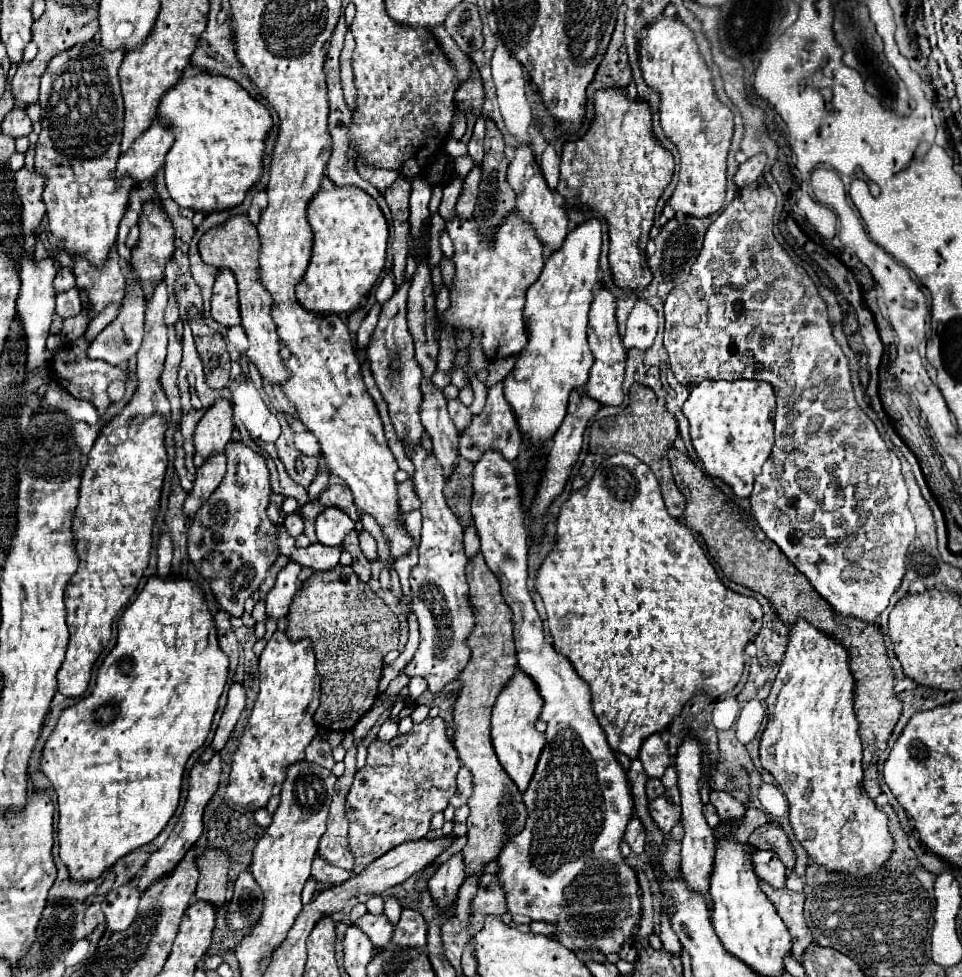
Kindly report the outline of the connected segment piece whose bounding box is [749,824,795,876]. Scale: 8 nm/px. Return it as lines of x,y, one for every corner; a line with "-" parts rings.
777,824
759,826
749,836
749,842
751,842
751,846
761,848
761,850
773,850
779,856
779,860
785,864
787,876
793,872
795,854
793,854
793,848
791,848
789,838
787,838
787,834
783,832
781,826
777,826

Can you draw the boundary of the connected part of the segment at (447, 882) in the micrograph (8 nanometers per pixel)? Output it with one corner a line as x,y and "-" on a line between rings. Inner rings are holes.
455,854
451,860
439,866
439,870
429,880
431,898
435,900
439,910
447,912
453,906
459,888
463,886
463,880
465,880
465,866
461,854

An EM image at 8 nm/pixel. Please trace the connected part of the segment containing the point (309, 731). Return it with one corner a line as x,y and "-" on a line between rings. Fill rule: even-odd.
275,632
259,656
261,688
255,708
233,754
225,804
239,812
265,808
271,796
281,792
287,766
305,760
305,748
317,734
313,714
319,706
321,678
315,668
311,642
289,642
285,632

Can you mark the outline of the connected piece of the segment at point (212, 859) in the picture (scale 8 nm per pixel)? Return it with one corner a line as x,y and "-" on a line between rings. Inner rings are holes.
205,850
195,860
199,868
199,882
195,896
197,900
209,902
215,908
225,904
225,890
227,890
227,872
231,868
231,860
223,850

